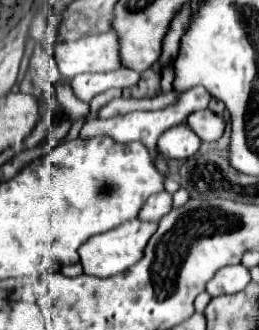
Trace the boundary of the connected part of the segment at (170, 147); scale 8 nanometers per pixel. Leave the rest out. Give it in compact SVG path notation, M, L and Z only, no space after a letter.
M178 124L170 130L166 130L158 140L158 150L168 158L190 158L194 156L202 146L202 140L186 128L186 124Z

